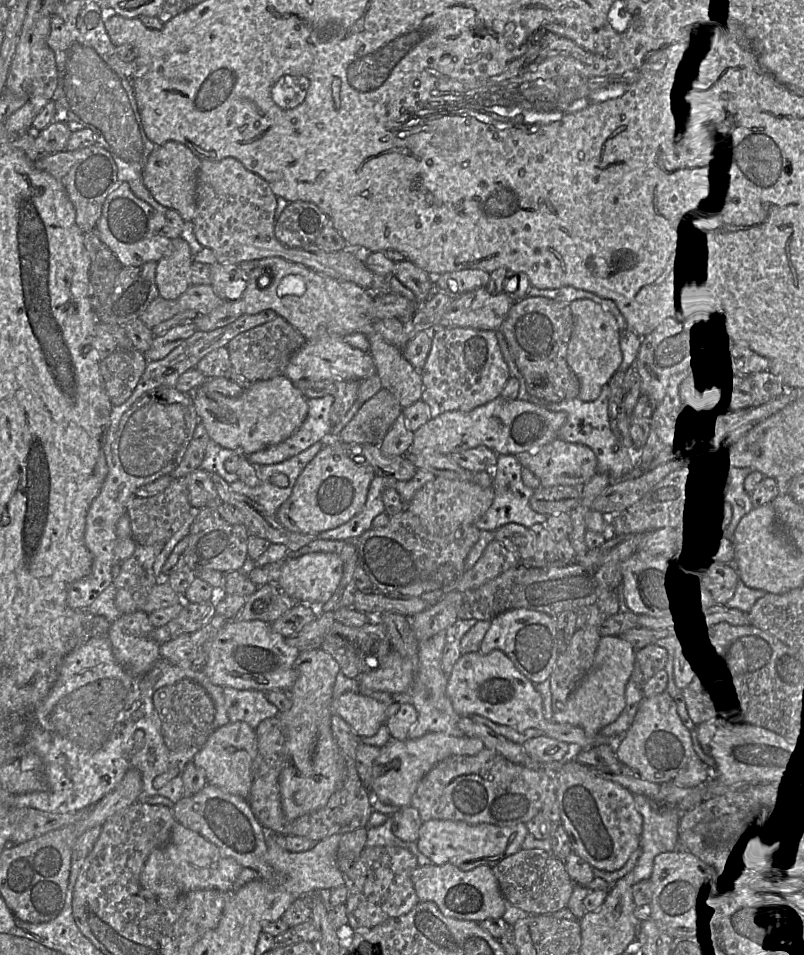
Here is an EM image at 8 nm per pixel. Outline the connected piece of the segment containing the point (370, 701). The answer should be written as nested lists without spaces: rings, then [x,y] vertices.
[[[345,692],[332,701],[333,714],[339,715],[359,737],[376,734],[386,721],[387,706],[360,692]]]

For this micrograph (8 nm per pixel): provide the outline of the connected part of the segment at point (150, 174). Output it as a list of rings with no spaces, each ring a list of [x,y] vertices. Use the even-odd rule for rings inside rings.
[[[168,141],[156,146],[143,169],[143,183],[153,198],[163,206],[176,210],[184,221],[192,221],[196,211],[196,186],[199,159],[187,146]]]

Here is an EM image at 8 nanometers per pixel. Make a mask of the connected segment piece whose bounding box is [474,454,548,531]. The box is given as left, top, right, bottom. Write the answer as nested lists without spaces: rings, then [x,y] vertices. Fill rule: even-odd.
[[[497,454],[496,465],[489,468],[494,499],[488,510],[474,523],[479,530],[495,531],[508,523],[521,524],[528,529],[537,523],[545,524],[548,516],[537,513],[530,507],[529,500],[533,496],[534,489],[524,485],[521,470],[522,466],[516,455]]]

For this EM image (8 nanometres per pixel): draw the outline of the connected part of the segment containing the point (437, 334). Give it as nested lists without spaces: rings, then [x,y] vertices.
[[[438,326],[430,333],[431,347],[419,371],[423,384],[421,400],[428,406],[430,418],[447,411],[469,412],[500,396],[510,374],[497,342],[496,331]]]

